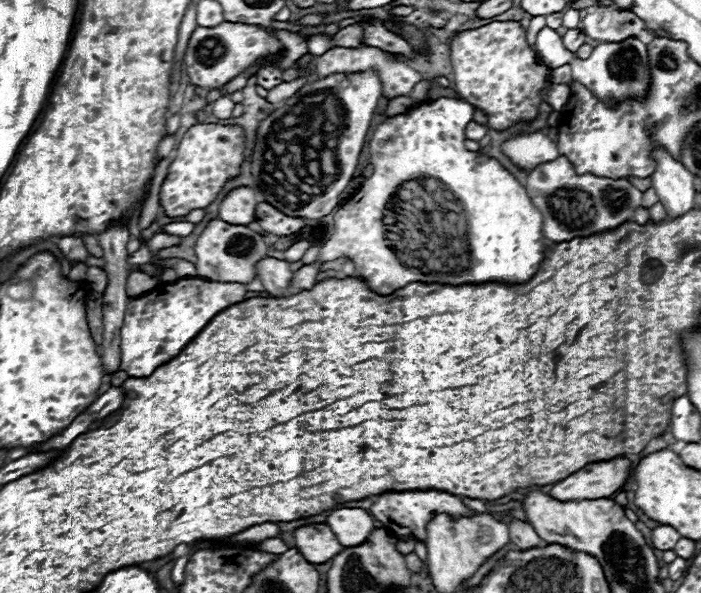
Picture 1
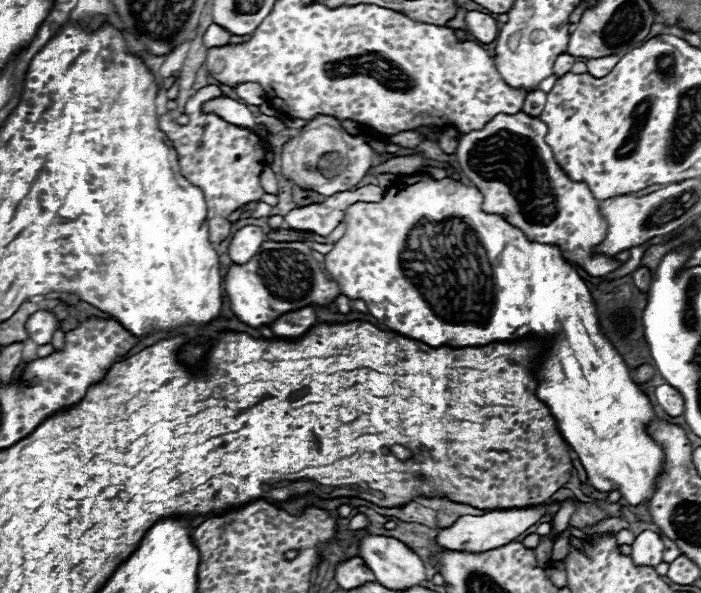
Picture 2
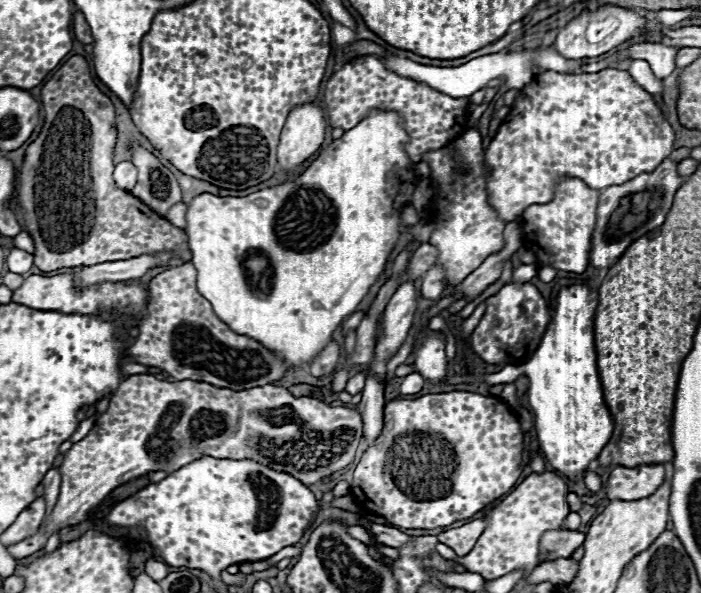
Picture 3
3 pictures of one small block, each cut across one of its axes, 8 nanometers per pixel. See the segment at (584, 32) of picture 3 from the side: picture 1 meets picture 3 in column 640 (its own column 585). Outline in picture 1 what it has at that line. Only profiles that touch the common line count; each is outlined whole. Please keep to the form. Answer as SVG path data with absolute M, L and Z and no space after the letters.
M596 6L582 20L582 32L598 42L622 42L630 36L638 36L644 28L634 12L614 6Z

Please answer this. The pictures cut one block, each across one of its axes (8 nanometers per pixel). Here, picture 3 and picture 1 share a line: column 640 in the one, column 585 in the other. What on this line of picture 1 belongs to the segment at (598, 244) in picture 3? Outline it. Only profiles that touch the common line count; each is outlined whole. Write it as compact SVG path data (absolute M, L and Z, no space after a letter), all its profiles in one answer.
M566 156L552 162L538 164L526 178L526 194L532 204L542 212L542 234L552 242L572 240L576 236L590 236L604 232L632 220L634 210L642 202L642 192L628 180L598 178L592 174L576 174Z

